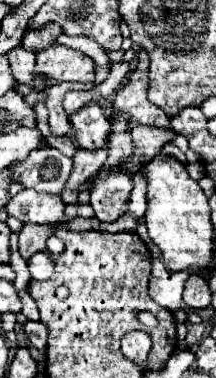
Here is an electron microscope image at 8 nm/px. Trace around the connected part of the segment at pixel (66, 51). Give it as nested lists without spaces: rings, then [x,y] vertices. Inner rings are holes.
[[[52,45],[36,55],[36,67],[40,75],[46,75],[48,85],[62,81],[92,83],[96,79],[96,63],[88,55],[70,49],[66,45]]]

